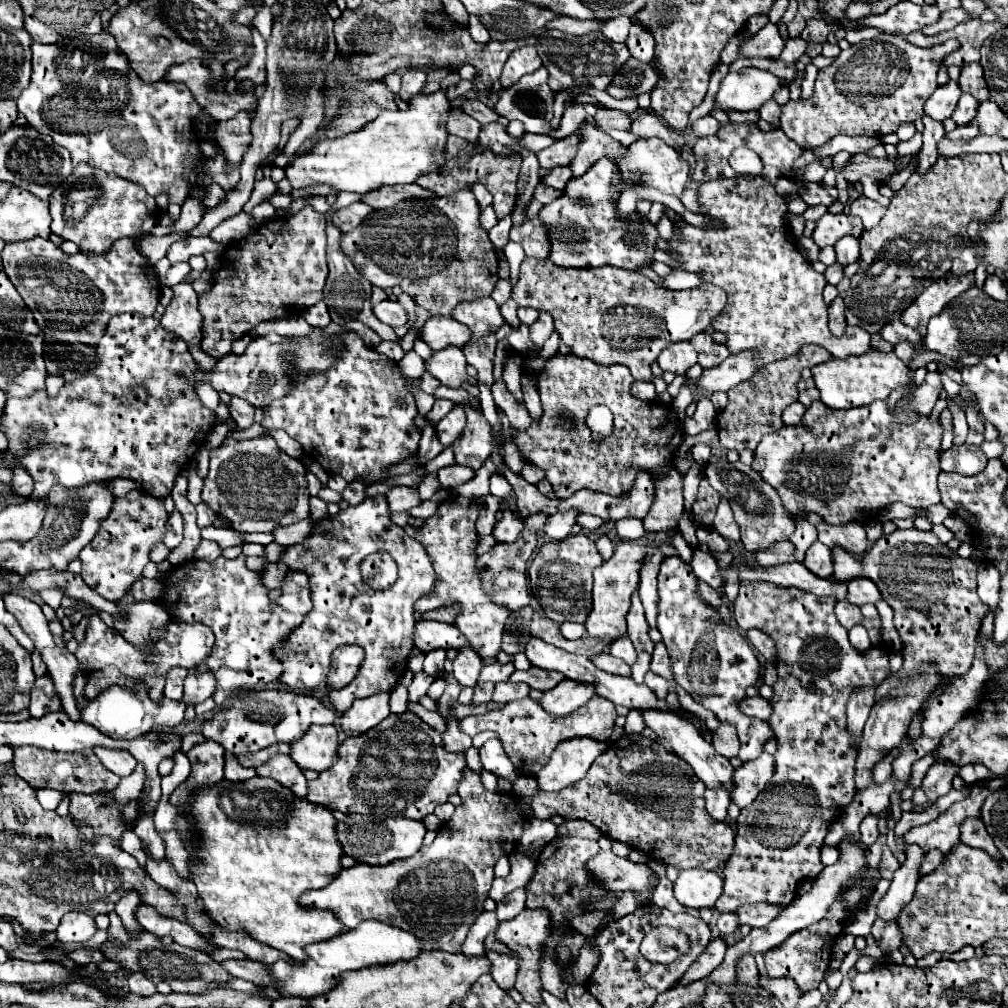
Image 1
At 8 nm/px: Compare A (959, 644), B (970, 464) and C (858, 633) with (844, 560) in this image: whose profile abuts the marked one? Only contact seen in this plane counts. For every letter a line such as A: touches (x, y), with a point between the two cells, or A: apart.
A: touches (861, 566)
B: apart
C: apart

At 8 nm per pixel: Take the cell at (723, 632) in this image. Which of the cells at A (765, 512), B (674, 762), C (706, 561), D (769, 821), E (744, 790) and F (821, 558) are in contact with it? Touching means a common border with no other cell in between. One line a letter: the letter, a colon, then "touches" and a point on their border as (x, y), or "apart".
A: apart
B: apart
C: touches (693, 572)
D: touches (770, 727)
E: touches (753, 759)
F: apart

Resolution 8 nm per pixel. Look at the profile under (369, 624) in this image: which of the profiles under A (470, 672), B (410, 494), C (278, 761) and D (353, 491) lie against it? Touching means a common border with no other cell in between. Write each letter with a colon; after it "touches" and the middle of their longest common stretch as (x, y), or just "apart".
A: apart
B: touches (387, 503)
C: apart
D: touches (357, 504)

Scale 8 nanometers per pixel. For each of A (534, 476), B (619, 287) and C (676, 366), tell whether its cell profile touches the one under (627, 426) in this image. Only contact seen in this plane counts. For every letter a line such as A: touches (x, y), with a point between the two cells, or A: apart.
A: touches (538, 466)
B: touches (605, 364)
C: apart

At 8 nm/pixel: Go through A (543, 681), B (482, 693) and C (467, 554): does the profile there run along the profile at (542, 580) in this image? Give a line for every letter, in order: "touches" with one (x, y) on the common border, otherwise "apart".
A: apart
B: apart
C: apart

